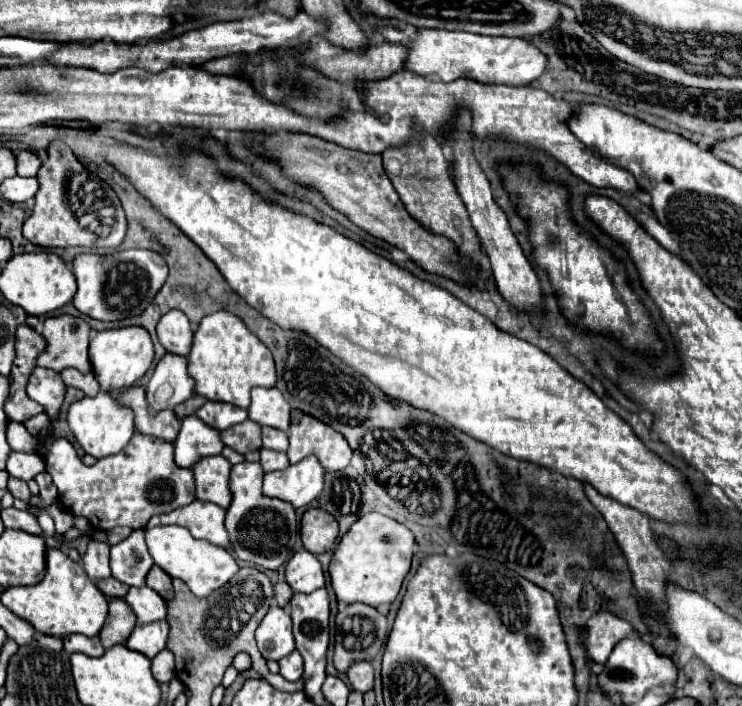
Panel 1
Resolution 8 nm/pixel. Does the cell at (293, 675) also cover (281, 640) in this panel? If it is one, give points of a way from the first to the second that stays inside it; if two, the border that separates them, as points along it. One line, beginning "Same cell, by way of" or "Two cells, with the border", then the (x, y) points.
Two cells, with the border (278, 661), (284, 658), (284, 656), (288, 656), (288, 654), (291, 654), (295, 649)

